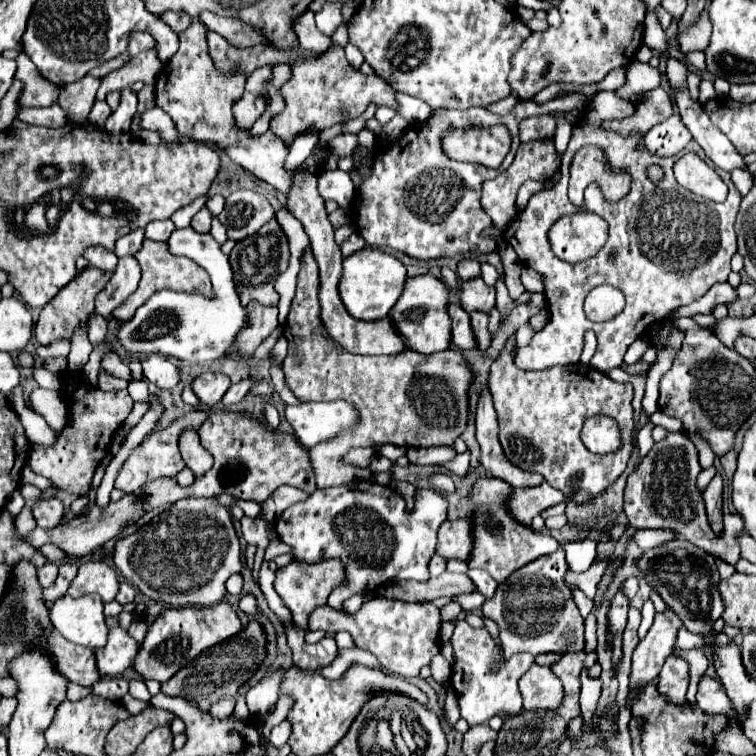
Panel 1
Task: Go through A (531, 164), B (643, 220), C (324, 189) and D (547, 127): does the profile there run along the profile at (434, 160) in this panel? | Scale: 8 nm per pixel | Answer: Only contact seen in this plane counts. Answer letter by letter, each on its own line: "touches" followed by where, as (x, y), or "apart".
A: touches (494, 178)
B: touches (588, 104)
C: touches (355, 190)
D: touches (526, 118)

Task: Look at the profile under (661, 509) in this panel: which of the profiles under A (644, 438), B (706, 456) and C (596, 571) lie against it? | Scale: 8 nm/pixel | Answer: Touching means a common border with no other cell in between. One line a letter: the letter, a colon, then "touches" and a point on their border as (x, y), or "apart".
A: touches (646, 454)
B: touches (697, 453)
C: apart

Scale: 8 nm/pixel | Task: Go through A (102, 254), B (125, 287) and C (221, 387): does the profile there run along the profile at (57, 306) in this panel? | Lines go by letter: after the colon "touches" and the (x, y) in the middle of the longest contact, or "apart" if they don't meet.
A: touches (100, 268)
B: touches (101, 290)
C: apart

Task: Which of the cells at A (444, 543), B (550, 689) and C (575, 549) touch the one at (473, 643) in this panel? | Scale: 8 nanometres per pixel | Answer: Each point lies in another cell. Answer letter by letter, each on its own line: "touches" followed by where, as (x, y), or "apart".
A: apart
B: touches (519, 687)
C: apart

